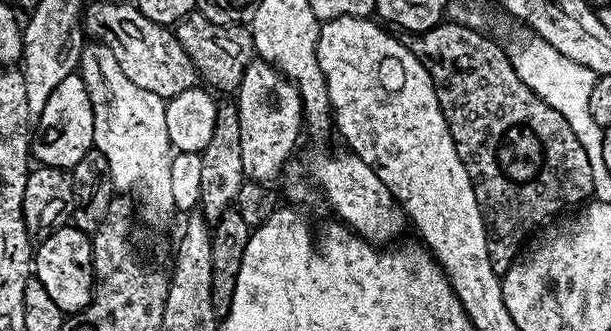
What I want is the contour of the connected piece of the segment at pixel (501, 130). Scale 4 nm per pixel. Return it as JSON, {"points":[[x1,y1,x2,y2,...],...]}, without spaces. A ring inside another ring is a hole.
{"points":[[445,20,413,42,416,43,411,43,410,49,430,72,438,104,448,121,450,136,472,181,474,196,488,233,490,264,496,274,503,276,520,257,537,228,593,197,594,175,589,157,562,115,543,102,518,76,509,51,491,42,484,32,460,22]]}

